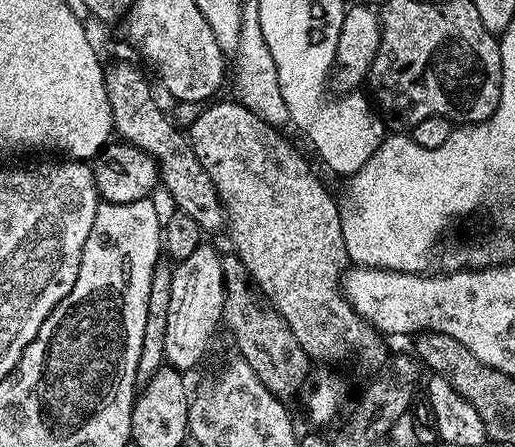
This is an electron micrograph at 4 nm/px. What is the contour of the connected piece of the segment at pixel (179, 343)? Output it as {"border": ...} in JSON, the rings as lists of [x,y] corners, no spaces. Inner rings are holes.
{"border":[[[202,244],[187,260],[176,263],[172,271],[173,284],[171,286],[170,315],[167,316],[167,334],[165,361],[174,370],[190,372],[201,362],[201,357],[209,350],[209,341],[213,338],[217,326],[222,325],[225,316],[225,277],[221,267],[222,255],[208,250],[208,245]]]}

